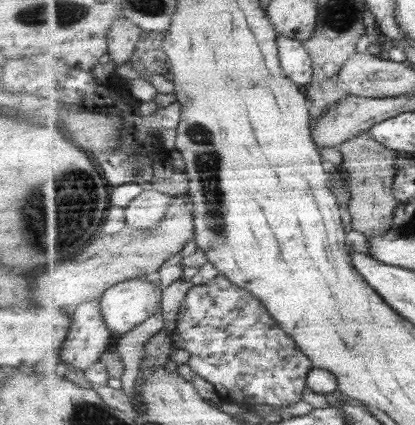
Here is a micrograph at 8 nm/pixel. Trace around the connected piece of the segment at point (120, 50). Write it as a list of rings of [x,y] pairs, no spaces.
[[[127,16],[116,18],[108,34],[108,54],[114,66],[132,61],[143,32],[145,31],[131,22]]]

